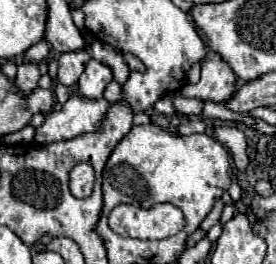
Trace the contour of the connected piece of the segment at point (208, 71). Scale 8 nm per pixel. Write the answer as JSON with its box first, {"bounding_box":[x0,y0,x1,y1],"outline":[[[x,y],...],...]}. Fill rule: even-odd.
{"bounding_box":[182,57,236,103],"outline":[[[206,57],[202,61],[200,81],[196,85],[186,85],[182,95],[196,99],[210,99],[214,103],[224,103],[236,91],[236,75],[226,61],[220,57]]]}

